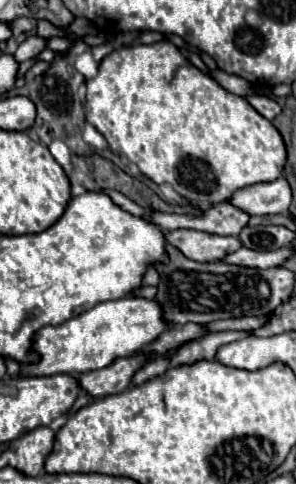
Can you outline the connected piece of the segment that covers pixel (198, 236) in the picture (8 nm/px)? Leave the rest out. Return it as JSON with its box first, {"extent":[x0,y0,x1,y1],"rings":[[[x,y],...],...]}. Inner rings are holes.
{"extent":[164,229,242,261],"rings":[[[174,229],[164,233],[166,243],[178,247],[186,257],[198,261],[220,261],[228,253],[238,251],[242,247],[240,239],[236,237],[222,237],[194,229]]]}

